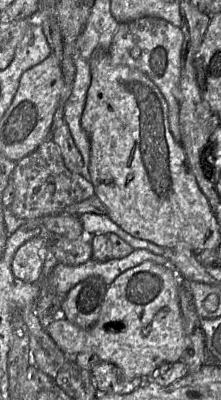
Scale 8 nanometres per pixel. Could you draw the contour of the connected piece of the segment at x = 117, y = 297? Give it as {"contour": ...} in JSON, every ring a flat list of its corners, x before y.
{"contour":[[145,261,121,273,108,286,100,315,92,327,82,329,62,316,57,316,44,323,44,327,65,354,75,356,82,352,92,352,98,356,100,361,115,365,124,378,142,377,146,379,162,365,180,361,185,350,184,324,179,304,179,277,170,265]]}

